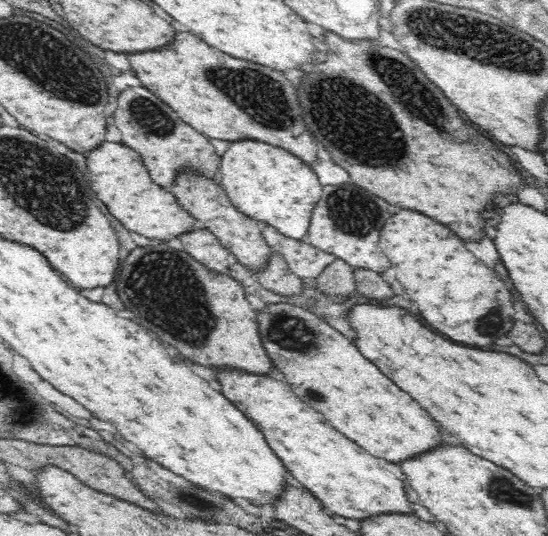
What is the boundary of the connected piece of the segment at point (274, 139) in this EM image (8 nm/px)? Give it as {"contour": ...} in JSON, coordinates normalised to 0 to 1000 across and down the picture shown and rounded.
{"contour":[[[323,60],[319,78],[301,95],[230,103],[239,129],[254,146],[257,160],[279,170],[292,187],[305,192],[341,231],[383,257],[432,265],[469,261],[505,276],[516,276],[542,291],[549,302],[571,310],[582,299],[578,265],[557,231],[553,201],[542,183],[542,164],[502,131],[487,131],[474,119],[434,112],[398,90],[381,86],[372,75],[347,60]]]}

